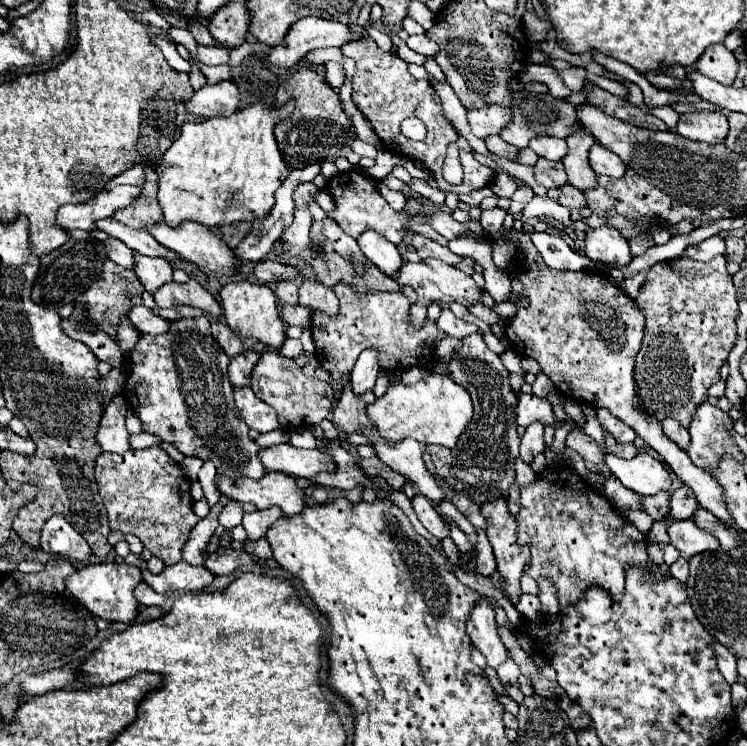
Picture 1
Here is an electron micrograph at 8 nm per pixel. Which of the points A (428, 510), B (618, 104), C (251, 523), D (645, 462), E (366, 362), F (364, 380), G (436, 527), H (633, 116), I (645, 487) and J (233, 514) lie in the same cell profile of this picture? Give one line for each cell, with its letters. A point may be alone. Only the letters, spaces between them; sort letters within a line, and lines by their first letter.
A G
B H
C
D I
E F
J

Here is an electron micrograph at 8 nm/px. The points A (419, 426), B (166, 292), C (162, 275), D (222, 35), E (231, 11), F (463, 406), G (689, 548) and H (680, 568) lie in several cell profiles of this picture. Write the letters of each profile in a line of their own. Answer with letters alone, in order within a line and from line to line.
A F
B
C
D E
G
H

